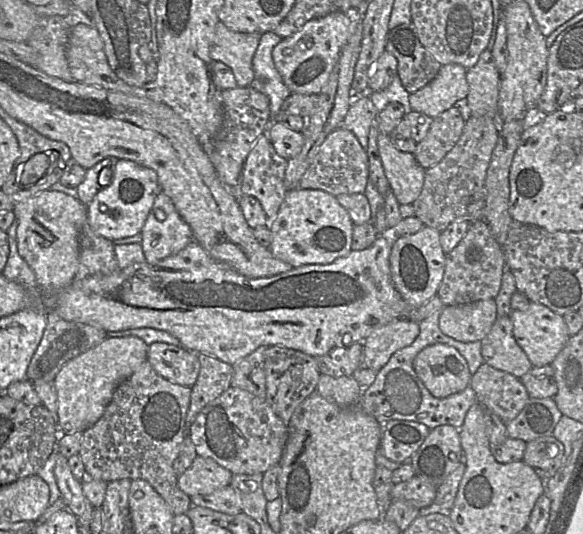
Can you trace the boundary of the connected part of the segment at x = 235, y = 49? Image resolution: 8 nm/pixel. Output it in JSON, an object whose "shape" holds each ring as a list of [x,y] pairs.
{"shape":[[[218,21],[209,51],[212,61],[227,65],[238,87],[248,87],[254,80],[252,59],[260,41],[259,33],[243,33],[228,29]]]}

